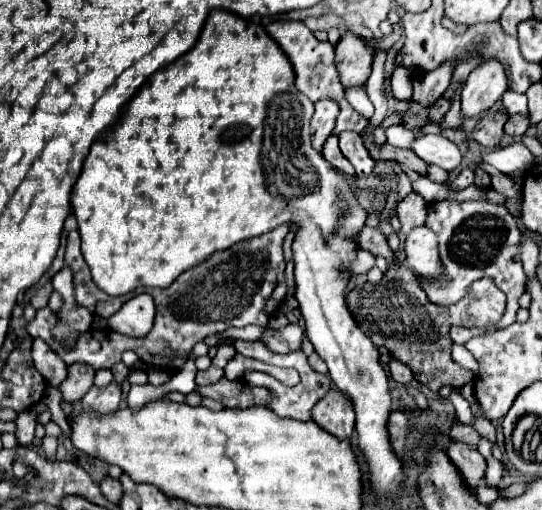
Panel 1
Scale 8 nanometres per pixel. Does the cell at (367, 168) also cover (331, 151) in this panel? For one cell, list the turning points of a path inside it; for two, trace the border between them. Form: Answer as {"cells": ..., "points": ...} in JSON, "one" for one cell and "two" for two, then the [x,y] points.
{"cells":"two","points":[[339,135],[339,148],[341,148],[345,158],[354,166],[355,176]]}

